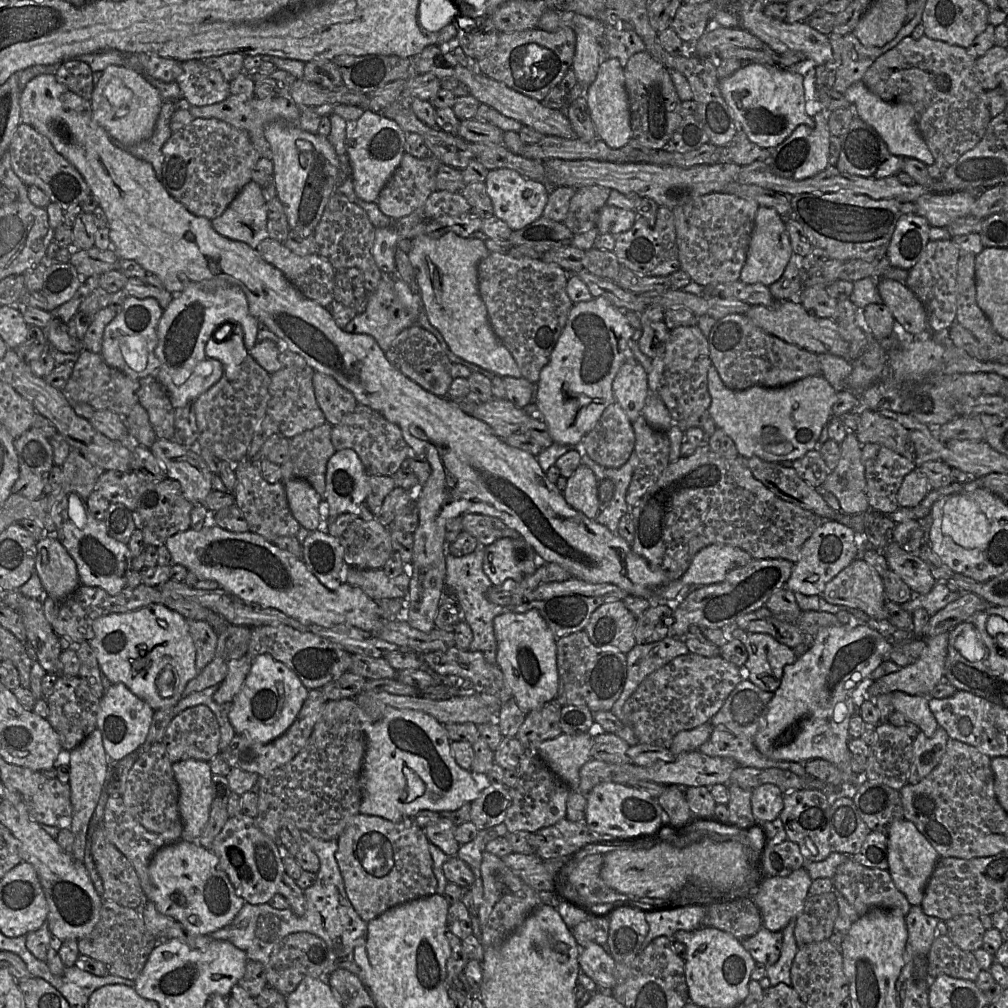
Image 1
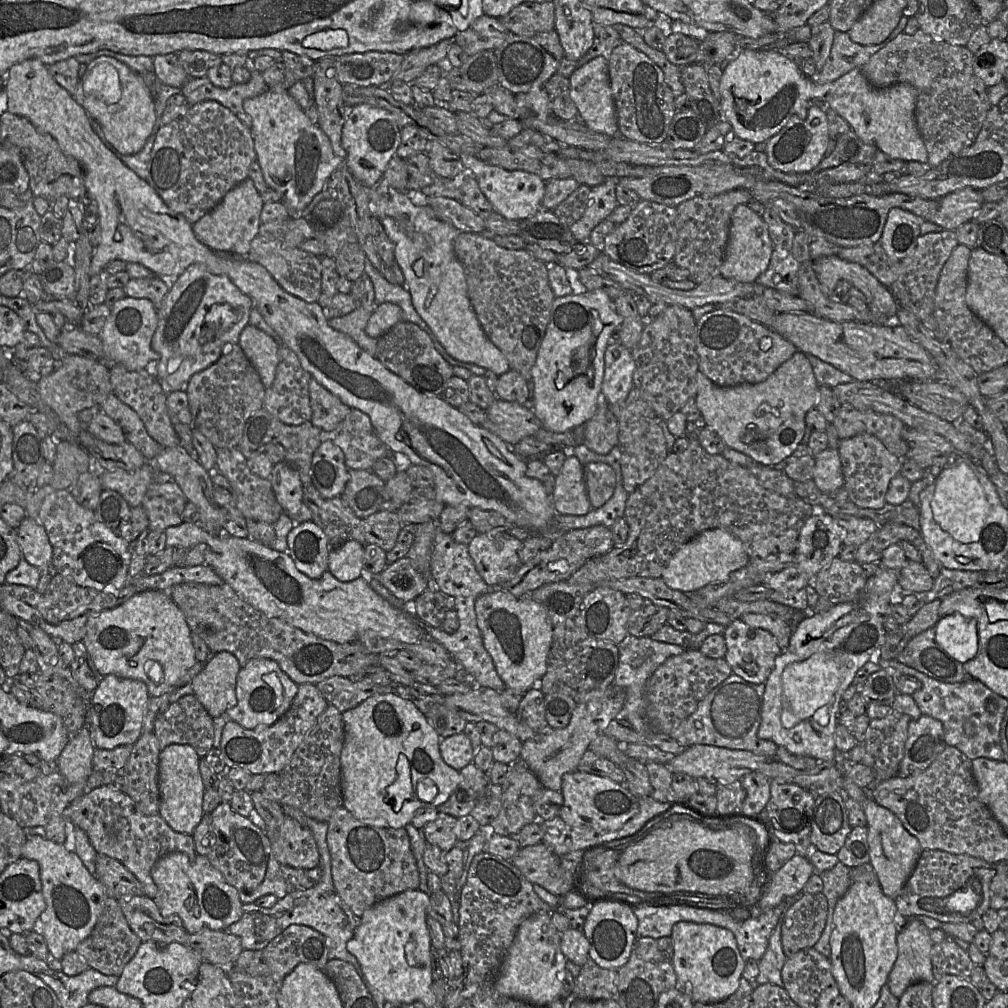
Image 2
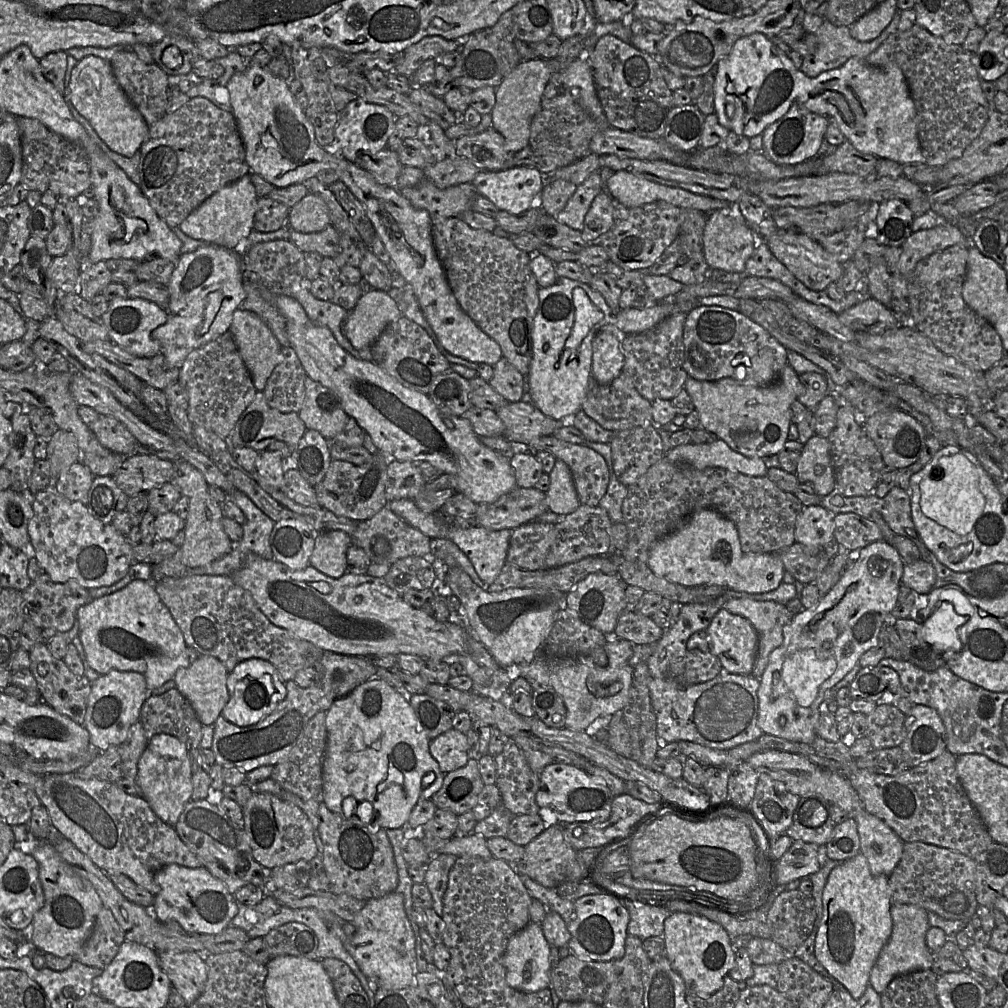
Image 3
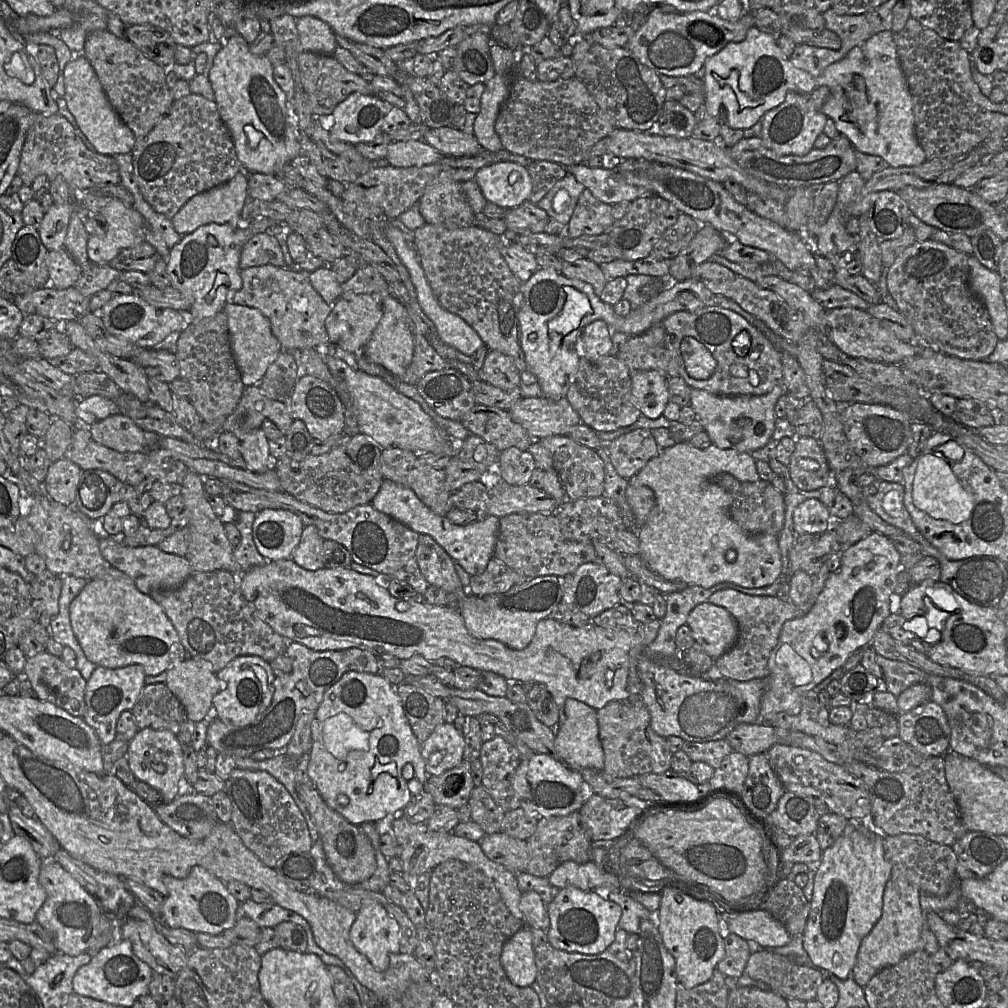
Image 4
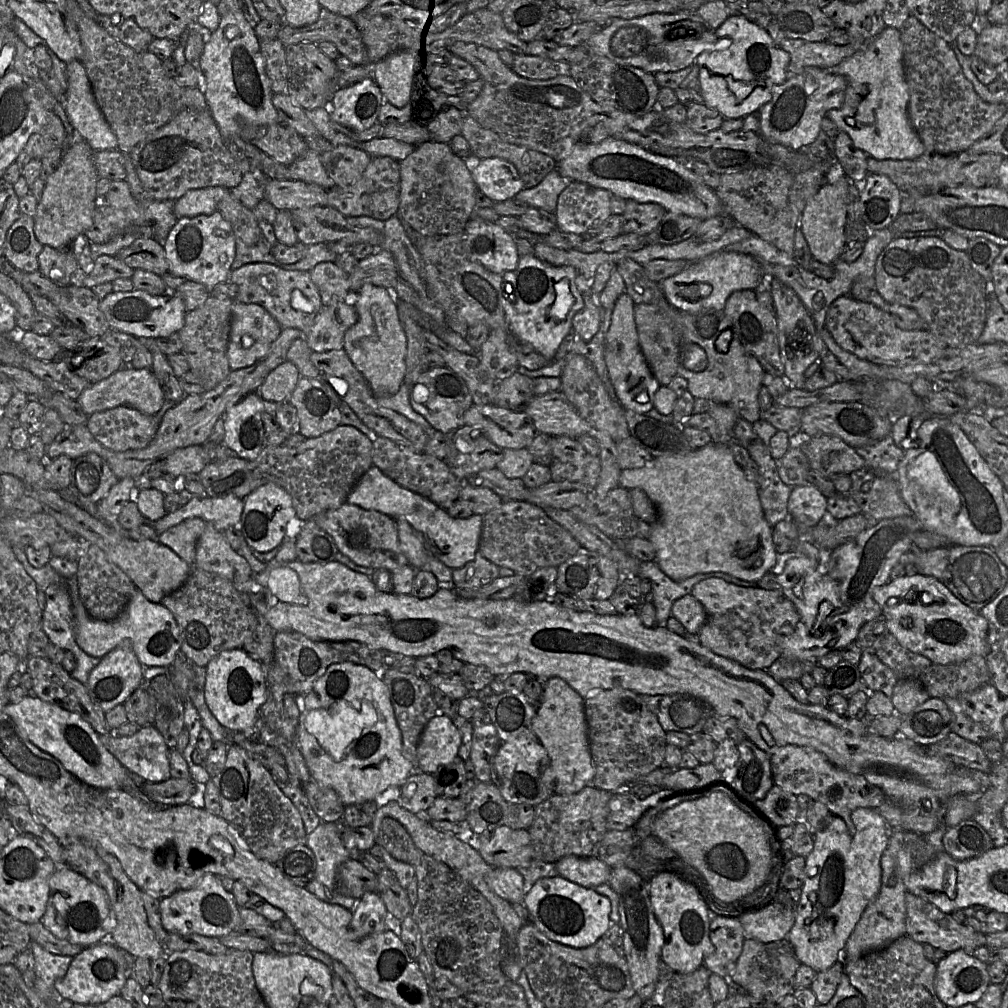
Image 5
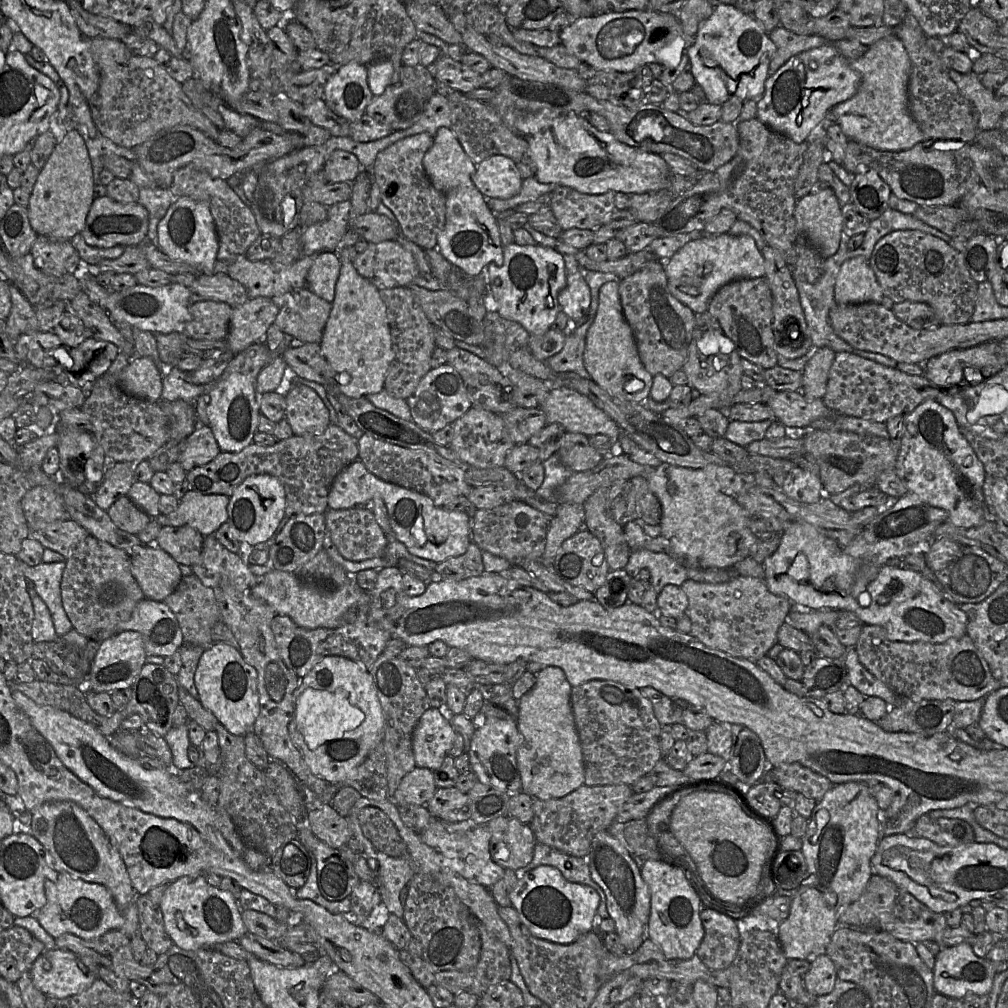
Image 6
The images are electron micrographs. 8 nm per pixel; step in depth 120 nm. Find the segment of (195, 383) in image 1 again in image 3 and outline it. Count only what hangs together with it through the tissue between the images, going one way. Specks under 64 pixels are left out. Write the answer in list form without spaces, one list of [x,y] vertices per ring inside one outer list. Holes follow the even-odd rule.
[[[209,244],[199,247],[194,252],[181,254],[177,259],[168,283],[168,319],[165,324],[153,330],[153,338],[162,347],[166,367],[180,369],[190,352],[230,330],[233,314],[246,297],[243,258],[237,251]]]

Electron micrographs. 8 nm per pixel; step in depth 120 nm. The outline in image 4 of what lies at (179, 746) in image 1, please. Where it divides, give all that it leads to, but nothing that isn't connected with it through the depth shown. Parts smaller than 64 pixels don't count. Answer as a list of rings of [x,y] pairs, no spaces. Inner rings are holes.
[[[165,683],[145,684],[131,713],[139,730],[169,730],[174,735],[180,734],[177,740],[182,750],[193,747],[192,735],[196,723],[187,717],[181,702]]]

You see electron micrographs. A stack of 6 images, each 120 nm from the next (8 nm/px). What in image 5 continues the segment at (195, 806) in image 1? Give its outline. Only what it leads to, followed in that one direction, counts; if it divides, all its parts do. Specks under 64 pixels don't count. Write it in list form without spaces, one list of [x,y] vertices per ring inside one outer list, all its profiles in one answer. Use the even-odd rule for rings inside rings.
[[[152,725],[140,727],[132,736],[117,736],[113,729],[100,735],[103,745],[123,767],[142,782],[159,783],[171,777],[170,748]]]

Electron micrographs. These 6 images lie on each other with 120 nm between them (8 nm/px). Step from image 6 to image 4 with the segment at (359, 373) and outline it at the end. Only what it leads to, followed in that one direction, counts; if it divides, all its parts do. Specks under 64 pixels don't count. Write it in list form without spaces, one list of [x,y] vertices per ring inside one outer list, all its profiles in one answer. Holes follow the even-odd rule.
[[[394,296],[381,298],[382,318],[362,349],[365,357],[375,364],[381,365],[393,375],[402,378],[411,364],[414,354],[414,338],[406,309]]]

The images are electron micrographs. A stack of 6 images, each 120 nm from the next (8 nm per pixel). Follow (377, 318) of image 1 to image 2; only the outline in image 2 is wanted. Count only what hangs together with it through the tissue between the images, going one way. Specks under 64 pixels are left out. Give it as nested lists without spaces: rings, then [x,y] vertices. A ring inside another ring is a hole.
[[[358,306],[351,313],[328,320],[335,330],[350,336],[358,346],[369,353],[376,355],[378,338],[372,338],[366,334],[365,328],[369,318],[376,308],[375,306]]]

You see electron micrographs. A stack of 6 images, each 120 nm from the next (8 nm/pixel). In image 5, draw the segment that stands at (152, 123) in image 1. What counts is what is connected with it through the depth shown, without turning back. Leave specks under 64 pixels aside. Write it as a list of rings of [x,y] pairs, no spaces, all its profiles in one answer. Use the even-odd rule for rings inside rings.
[[[69,62],[66,74],[65,110],[73,127],[93,151],[117,149],[117,137],[96,102],[83,63]]]

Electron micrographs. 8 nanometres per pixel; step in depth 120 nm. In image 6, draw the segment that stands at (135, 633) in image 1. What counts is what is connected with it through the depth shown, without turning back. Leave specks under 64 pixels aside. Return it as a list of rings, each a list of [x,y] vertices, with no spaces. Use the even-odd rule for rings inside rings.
[[[144,599],[138,603],[130,619],[119,625],[119,628],[113,633],[120,631],[139,632],[144,639],[144,647],[147,656],[171,656],[179,652],[184,645],[182,630],[179,626],[177,617],[164,601],[155,601]]]

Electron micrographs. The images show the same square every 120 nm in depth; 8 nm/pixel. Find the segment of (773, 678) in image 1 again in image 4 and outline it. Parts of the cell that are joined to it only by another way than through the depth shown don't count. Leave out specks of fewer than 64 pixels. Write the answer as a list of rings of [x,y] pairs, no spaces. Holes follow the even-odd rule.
[[[710,602],[693,608],[686,625],[690,627],[694,640],[713,660],[732,648],[739,636],[738,624],[730,612]]]

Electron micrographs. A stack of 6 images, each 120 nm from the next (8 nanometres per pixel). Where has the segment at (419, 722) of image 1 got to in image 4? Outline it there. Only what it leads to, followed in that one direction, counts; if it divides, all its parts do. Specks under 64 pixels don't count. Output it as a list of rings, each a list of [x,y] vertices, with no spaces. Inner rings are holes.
[[[350,671],[325,693],[312,723],[312,746],[308,773],[326,804],[348,822],[360,826],[377,822],[389,814],[403,814],[413,795],[407,782],[416,777],[424,785],[430,777],[418,742],[405,715],[395,686],[383,675]]]

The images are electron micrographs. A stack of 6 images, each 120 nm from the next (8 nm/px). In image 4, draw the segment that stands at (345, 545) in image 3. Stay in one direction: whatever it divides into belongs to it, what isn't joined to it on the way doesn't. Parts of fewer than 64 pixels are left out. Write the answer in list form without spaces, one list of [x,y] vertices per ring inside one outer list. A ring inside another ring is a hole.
[[[307,525],[298,546],[294,549],[291,559],[304,569],[316,571],[324,568],[326,563],[322,556],[322,543],[324,539],[314,525]]]

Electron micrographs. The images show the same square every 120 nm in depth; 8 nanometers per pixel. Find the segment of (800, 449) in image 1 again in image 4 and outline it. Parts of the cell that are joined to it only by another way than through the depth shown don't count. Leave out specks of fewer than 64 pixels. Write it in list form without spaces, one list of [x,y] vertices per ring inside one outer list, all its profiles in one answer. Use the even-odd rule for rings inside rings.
[[[783,383],[764,395],[717,395],[696,388],[690,390],[691,406],[712,443],[720,448],[748,453],[771,441],[777,419],[775,407],[783,395],[789,395]]]

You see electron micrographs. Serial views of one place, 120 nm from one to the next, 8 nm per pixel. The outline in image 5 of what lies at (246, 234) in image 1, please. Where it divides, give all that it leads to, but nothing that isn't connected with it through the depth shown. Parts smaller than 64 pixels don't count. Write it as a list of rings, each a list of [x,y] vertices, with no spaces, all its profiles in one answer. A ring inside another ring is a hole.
[[[208,187],[187,191],[175,201],[176,218],[213,214],[218,210],[218,203],[229,190],[225,187]]]

